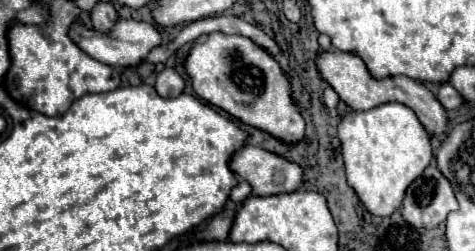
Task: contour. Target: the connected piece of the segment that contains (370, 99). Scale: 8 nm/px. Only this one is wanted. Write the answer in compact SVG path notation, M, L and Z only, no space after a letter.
M328 51L328 53L322 53L318 59L316 59L316 65L318 65L318 71L320 75L328 81L328 85L338 93L338 97L354 111L368 111L368 109L374 109L378 105L384 105L384 103L402 103L406 107L410 107L418 121L424 125L424 129L430 133L430 137L436 137L440 141L444 141L448 137L448 129L450 129L450 123L448 123L448 115L446 115L446 109L440 105L440 101L418 81L410 79L410 77L386 77L386 79L372 79L370 73L366 71L366 65L362 63L360 57L352 55L352 53L342 53L342 51Z

